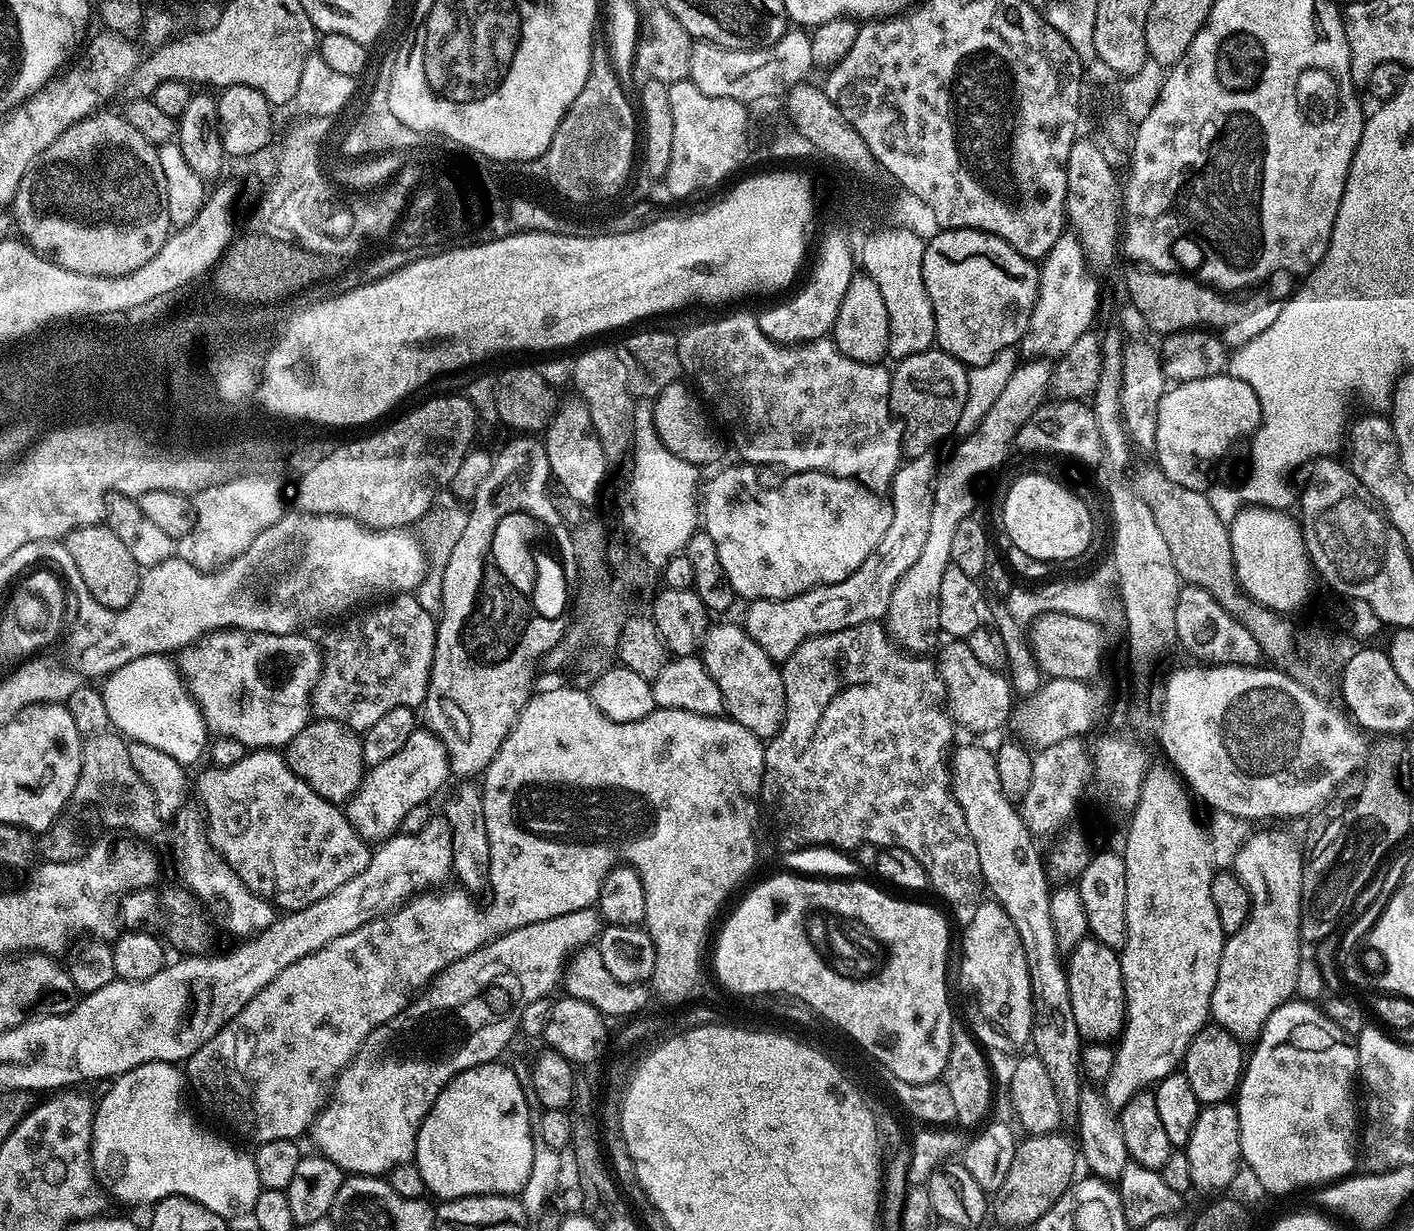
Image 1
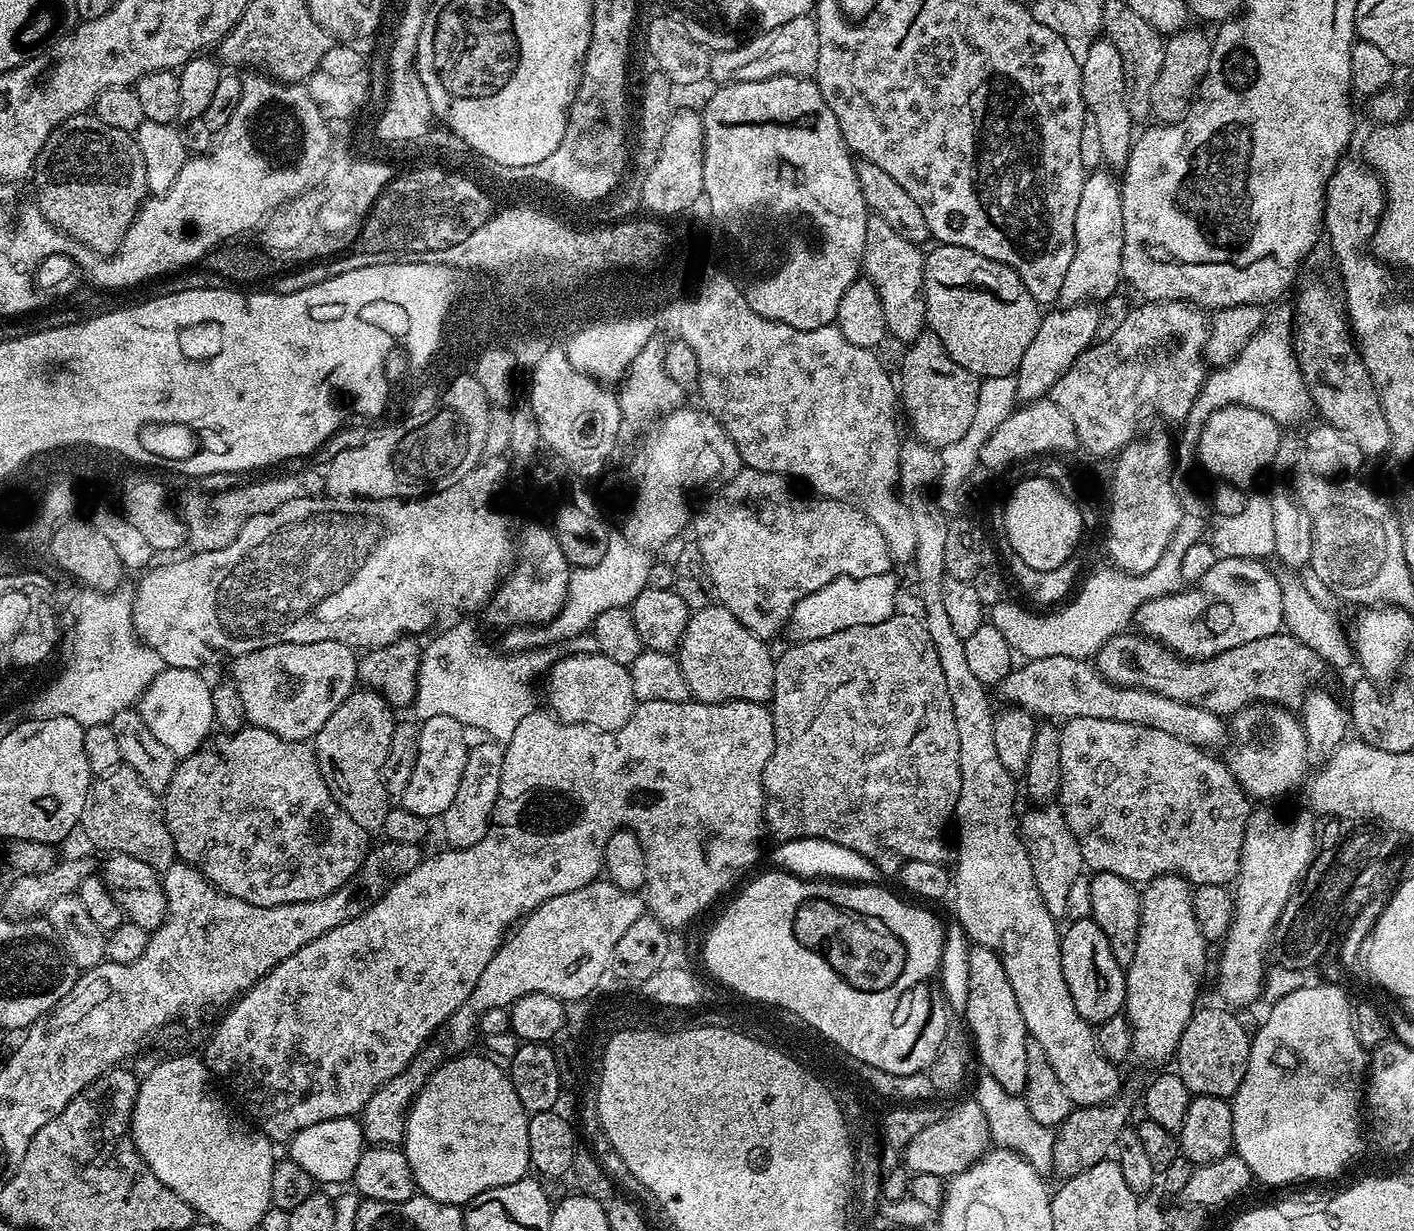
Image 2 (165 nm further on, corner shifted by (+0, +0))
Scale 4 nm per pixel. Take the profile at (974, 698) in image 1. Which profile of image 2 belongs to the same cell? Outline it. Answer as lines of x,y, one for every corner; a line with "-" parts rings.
1079,656
1028,660
1021,668
1020,665
1013,667
1010,675
998,685
998,691
1008,699
1009,705
1029,709
1040,718
1051,718
1056,722
1074,718
1106,718
1114,722
1130,722
1163,730
1165,734
1174,734
1174,738
1182,738
1182,742
1205,750
1214,750
1212,748
1220,743
1223,745
1230,734
1225,721
1214,713
1198,706
1190,706
1186,702
1178,702
1174,698
1166,698
1161,692
1112,684
1087,659

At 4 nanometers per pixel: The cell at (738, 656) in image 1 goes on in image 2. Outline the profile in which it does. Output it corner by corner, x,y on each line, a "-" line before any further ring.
719,602
691,613
678,645
678,659
689,693
701,704
741,700
767,705
774,694
776,669
774,652
768,647

